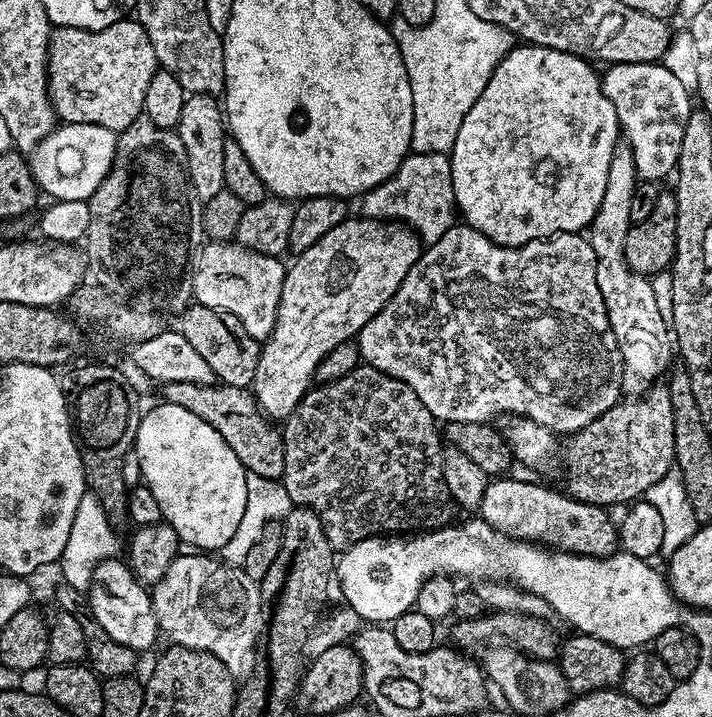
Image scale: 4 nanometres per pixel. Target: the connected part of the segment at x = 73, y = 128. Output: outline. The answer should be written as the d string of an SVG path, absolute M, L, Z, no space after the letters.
M61 123L53 128L50 135L40 139L30 153L36 187L52 200L88 201L112 169L116 137L117 133L111 132L106 126Z

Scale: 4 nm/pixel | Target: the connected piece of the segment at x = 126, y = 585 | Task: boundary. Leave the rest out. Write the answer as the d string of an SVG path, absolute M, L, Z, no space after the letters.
M123 559L104 560L94 566L86 595L90 610L111 640L122 642L122 646L130 646L137 654L144 654L147 648L155 646L156 636L161 635L161 630L152 609L151 591L136 579Z

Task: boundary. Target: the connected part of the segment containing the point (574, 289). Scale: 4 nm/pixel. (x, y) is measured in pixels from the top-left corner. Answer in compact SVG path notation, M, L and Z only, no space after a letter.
M457 223L446 230L443 240L427 245L417 255L416 263L404 273L404 281L396 287L396 293L388 299L383 310L376 315L358 333L360 359L363 363L382 370L410 386L418 398L430 410L437 421L453 424L454 422L478 422L487 424L495 421L495 416L505 414L524 416L527 420L546 426L554 434L571 434L582 430L590 422L594 422L606 410L610 410L622 400L622 354L618 350L618 342L614 338L614 330L610 326L610 318L606 312L606 302L602 298L602 290L598 290L598 274L596 259L590 242L583 235L574 232L562 232L551 238L531 240L517 248L507 248L495 244L469 224Z

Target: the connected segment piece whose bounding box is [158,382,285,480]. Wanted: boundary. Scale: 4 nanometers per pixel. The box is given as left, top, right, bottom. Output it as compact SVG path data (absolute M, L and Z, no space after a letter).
M166 382L159 385L163 403L182 406L182 410L190 410L190 414L198 414L202 422L210 422L218 434L238 454L238 462L248 472L259 476L281 479L285 470L285 446L283 433L265 416L256 403L255 396L248 388L239 388L229 384L213 382L199 384L198 382Z

